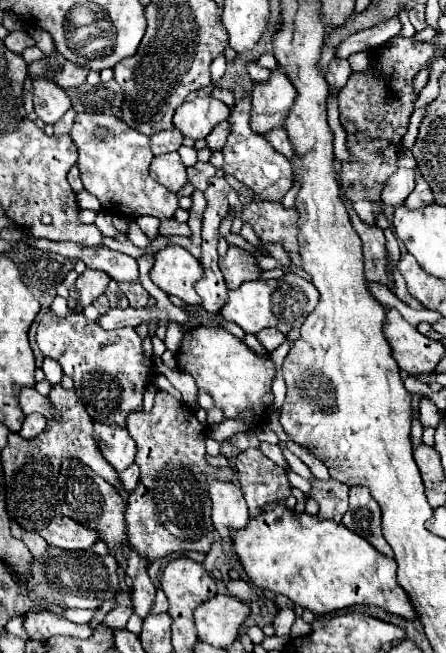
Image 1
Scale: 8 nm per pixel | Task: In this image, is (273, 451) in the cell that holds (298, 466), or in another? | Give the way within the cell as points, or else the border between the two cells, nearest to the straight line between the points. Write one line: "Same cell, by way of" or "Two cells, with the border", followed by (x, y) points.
Two cells, with the border (282, 449), (284, 458), (290, 468)

